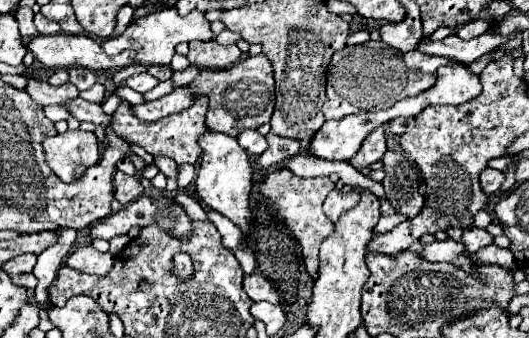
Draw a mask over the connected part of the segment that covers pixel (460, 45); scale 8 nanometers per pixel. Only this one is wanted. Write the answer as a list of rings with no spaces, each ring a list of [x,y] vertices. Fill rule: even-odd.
[[[451,34],[443,40],[421,40],[417,44],[417,50],[423,50],[427,54],[435,54],[435,56],[445,56],[445,58],[451,58],[451,60],[457,60],[461,64],[471,64],[473,60],[481,58],[483,54],[495,50],[497,46],[501,46],[503,42],[507,42],[509,38],[501,38],[497,34],[481,34],[479,38],[473,38],[473,40],[461,40],[459,36]]]

